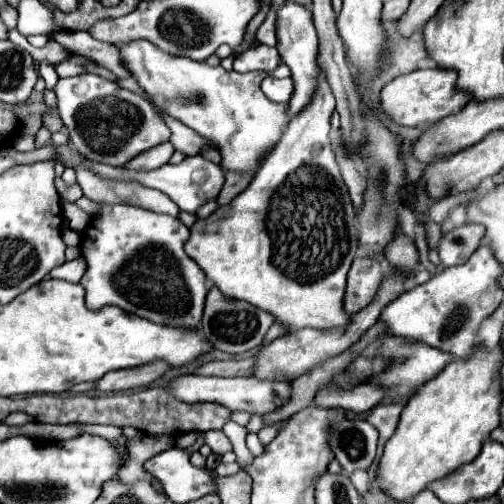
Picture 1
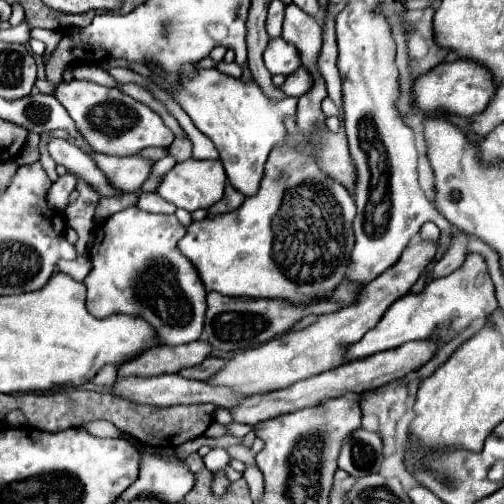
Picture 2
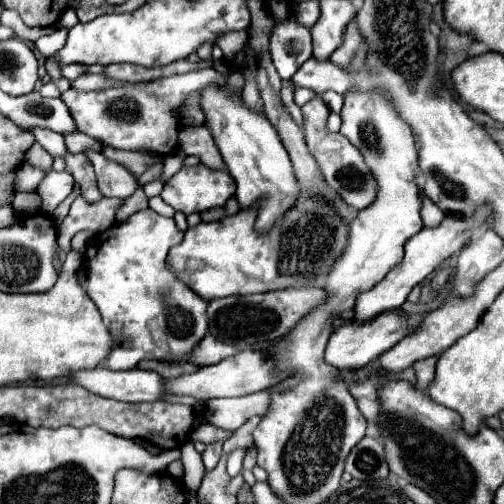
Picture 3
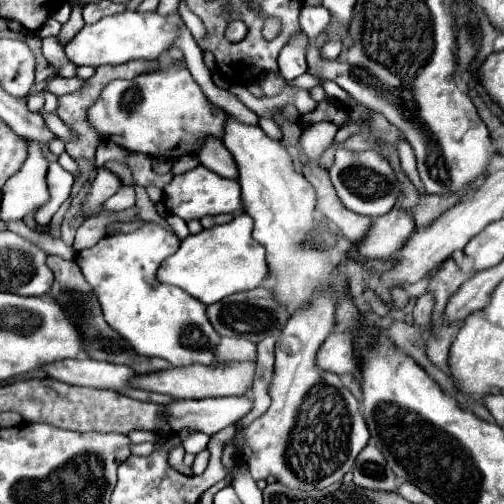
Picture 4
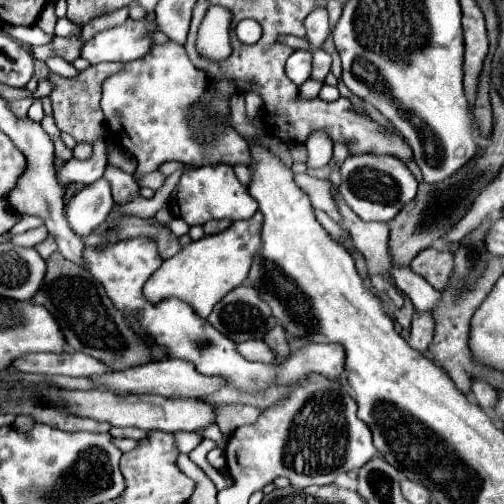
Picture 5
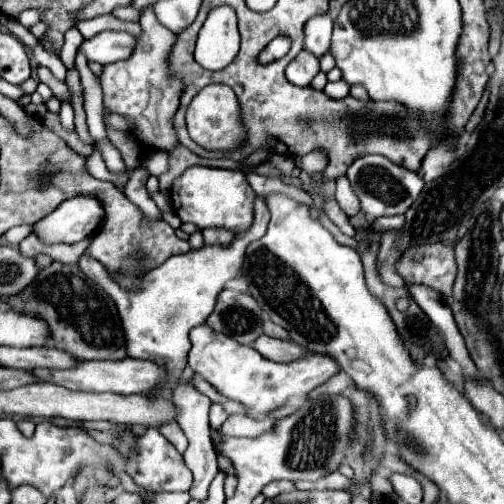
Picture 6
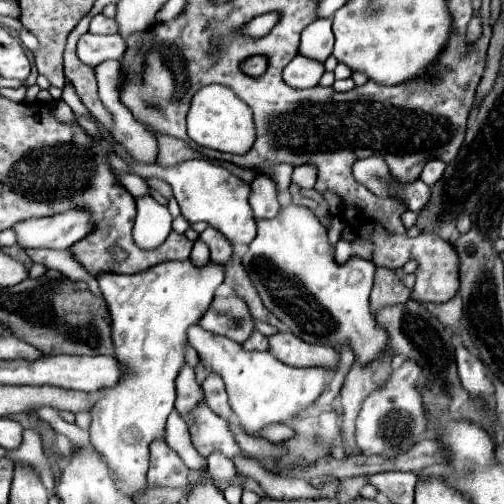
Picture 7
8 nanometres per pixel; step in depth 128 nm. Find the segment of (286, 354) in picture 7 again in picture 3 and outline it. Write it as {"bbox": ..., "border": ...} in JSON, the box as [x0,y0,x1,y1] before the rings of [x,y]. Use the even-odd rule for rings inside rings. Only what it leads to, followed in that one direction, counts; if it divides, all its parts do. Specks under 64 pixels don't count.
{"bbox":[186,336,238,366],"border":[[[204,336],[204,340],[186,356],[186,362],[192,362],[196,366],[208,366],[208,364],[216,364],[228,356],[234,356],[238,350],[230,344],[224,344],[220,340],[216,340],[214,336]]]}

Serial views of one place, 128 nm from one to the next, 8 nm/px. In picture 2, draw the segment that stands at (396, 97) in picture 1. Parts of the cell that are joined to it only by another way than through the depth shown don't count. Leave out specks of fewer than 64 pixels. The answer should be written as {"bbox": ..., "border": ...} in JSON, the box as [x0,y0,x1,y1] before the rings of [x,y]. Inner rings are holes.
{"bbox":[412,60,496,118],"border":[[[454,60],[454,62],[442,62],[424,76],[416,78],[412,86],[412,98],[414,106],[422,112],[448,112],[458,114],[464,118],[478,116],[482,108],[488,106],[490,96],[496,92],[496,86],[492,84],[492,78],[488,72],[472,62],[472,60]]]}

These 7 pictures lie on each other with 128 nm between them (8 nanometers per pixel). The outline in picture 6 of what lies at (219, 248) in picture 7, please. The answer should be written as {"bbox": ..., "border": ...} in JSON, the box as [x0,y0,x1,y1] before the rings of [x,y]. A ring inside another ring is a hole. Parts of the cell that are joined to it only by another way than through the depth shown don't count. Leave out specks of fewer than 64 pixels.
{"bbox":[204,228,234,244],"border":[[[204,228],[204,244],[228,244],[234,238],[232,230],[226,228]]]}

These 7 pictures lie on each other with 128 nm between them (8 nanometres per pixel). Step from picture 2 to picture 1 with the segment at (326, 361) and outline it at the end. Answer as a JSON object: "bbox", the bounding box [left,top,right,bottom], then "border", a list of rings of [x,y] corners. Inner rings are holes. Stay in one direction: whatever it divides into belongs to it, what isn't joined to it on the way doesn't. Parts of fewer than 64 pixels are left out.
{"bbox":[254,272,404,380],"border":[[[388,272],[384,284],[380,286],[380,292],[376,294],[376,300],[372,300],[372,304],[368,304],[368,308],[360,310],[356,316],[350,316],[352,322],[348,328],[336,328],[336,330],[314,330],[314,328],[304,328],[304,330],[296,330],[290,336],[282,336],[276,338],[272,344],[268,344],[266,348],[260,350],[258,360],[256,360],[256,372],[254,376],[260,380],[294,380],[300,374],[308,372],[312,366],[316,366],[318,362],[324,362],[332,356],[342,354],[344,350],[348,350],[354,342],[360,340],[360,336],[378,320],[382,308],[394,300],[396,292],[404,290],[404,276],[402,274],[394,274]]]}

